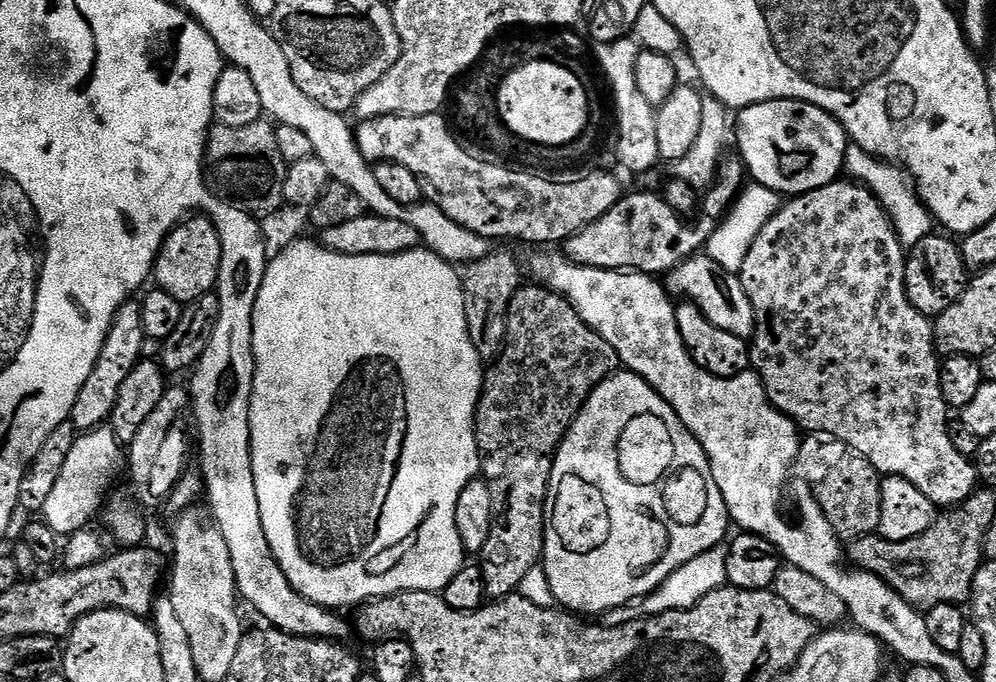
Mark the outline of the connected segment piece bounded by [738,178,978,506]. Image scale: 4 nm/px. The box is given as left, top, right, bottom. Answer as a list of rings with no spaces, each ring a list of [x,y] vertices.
[[[837,178],[833,184],[822,186],[818,190],[802,192],[793,196],[787,202],[781,203],[779,210],[766,222],[766,226],[754,238],[750,250],[746,254],[746,262],[742,262],[738,273],[742,286],[754,306],[756,315],[756,333],[750,341],[750,364],[768,395],[768,401],[782,413],[795,422],[797,429],[805,433],[825,432],[834,434],[855,455],[865,456],[884,476],[901,476],[906,478],[930,502],[937,506],[959,506],[977,491],[978,477],[975,463],[968,460],[956,449],[952,436],[948,433],[948,424],[944,415],[950,412],[948,404],[942,398],[940,385],[941,357],[936,351],[933,321],[918,311],[910,302],[906,294],[904,281],[904,261],[906,249],[896,237],[896,230],[892,227],[892,219],[888,211],[880,205],[878,198],[872,191],[859,182],[848,178]]]

